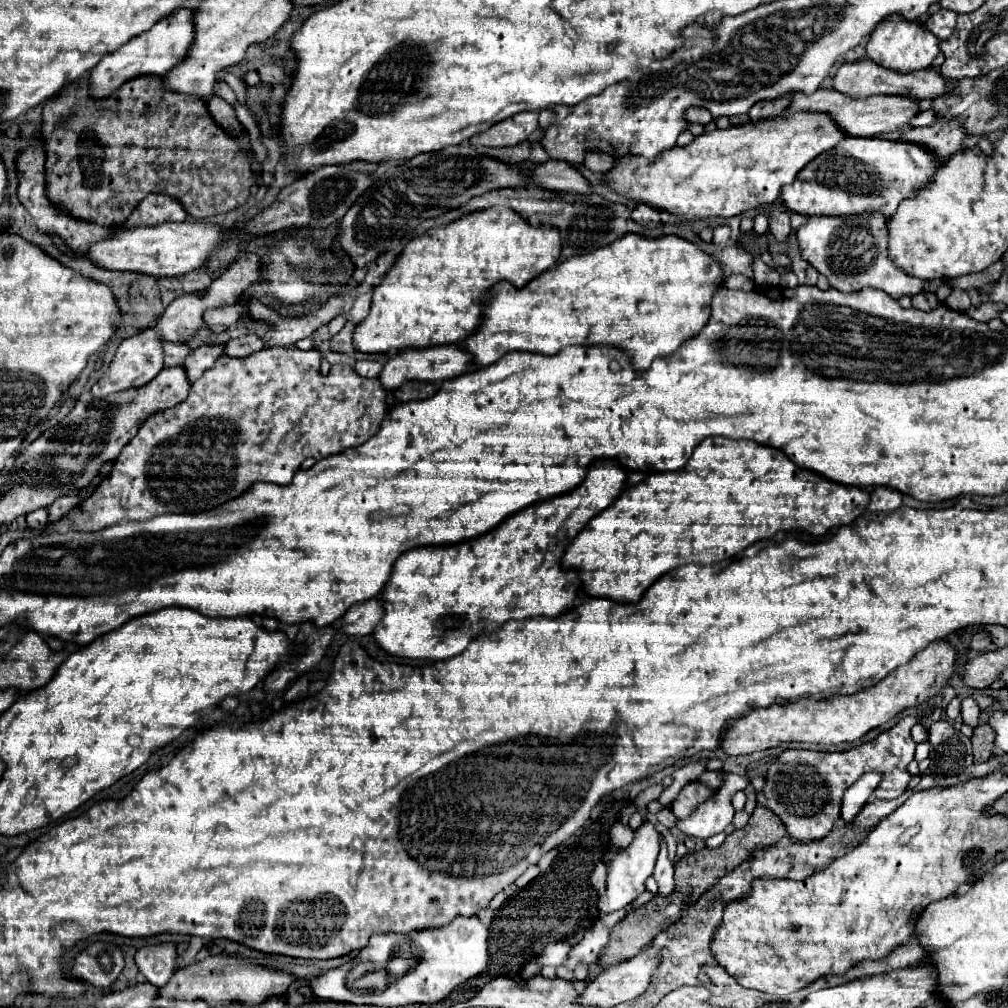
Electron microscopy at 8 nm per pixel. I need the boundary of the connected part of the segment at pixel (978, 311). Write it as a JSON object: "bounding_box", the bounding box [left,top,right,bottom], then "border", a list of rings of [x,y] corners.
{"bounding_box":[965,302,1001,322],"border":[[[981,302],[981,304],[965,310],[965,314],[977,322],[989,322],[991,318],[999,318],[1001,308],[999,308],[999,304],[993,304],[993,302]]]}

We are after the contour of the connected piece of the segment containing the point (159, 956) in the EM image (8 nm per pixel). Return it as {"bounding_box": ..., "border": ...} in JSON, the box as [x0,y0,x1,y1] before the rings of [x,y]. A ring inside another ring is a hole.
{"bounding_box":[135,944,175,986],"border":[[[159,944],[159,946],[145,946],[137,950],[135,964],[139,972],[151,982],[153,986],[165,986],[167,980],[175,972],[175,944]]]}

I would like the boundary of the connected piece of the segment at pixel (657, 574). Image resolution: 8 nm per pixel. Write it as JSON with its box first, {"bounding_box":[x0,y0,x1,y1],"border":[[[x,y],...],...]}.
{"bounding_box":[563,436,869,602],"border":[[[713,436],[713,438],[705,438],[693,452],[693,456],[689,458],[689,462],[675,472],[653,472],[649,474],[645,480],[641,480],[635,486],[625,488],[619,498],[601,514],[597,514],[573,540],[571,546],[567,546],[565,554],[563,554],[563,568],[565,570],[579,570],[579,580],[583,580],[583,590],[593,596],[593,598],[611,598],[613,602],[637,602],[643,592],[657,580],[661,578],[667,570],[673,570],[675,566],[685,566],[685,564],[697,564],[697,566],[707,566],[713,562],[719,562],[723,558],[733,558],[735,554],[739,554],[741,550],[745,550],[747,546],[751,546],[757,540],[767,540],[771,536],[775,536],[777,532],[785,530],[799,530],[799,532],[809,532],[813,536],[821,536],[825,532],[829,532],[831,528],[837,526],[845,526],[851,524],[857,516],[861,516],[867,510],[867,502],[869,502],[869,492],[855,488],[855,486],[843,486],[837,482],[831,482],[811,470],[803,470],[799,466],[795,466],[781,450],[773,450],[761,444],[755,444],[751,440],[727,440],[723,436]]]}

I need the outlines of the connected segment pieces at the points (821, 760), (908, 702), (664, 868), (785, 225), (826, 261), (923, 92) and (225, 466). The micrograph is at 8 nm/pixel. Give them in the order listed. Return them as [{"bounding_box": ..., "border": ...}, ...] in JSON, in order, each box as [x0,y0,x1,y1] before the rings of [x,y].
[{"bounding_box":[757,716,921,842],"border":[[[905,716],[903,720],[899,720],[899,724],[895,724],[891,730],[879,734],[875,740],[871,742],[865,742],[861,744],[859,748],[853,748],[853,750],[845,750],[845,752],[813,752],[813,750],[785,750],[775,764],[771,764],[769,772],[767,772],[767,782],[765,782],[765,788],[757,794],[757,804],[769,808],[771,812],[775,812],[785,828],[787,828],[787,834],[789,838],[797,840],[797,842],[811,842],[811,840],[819,840],[819,838],[825,838],[833,826],[837,824],[839,820],[839,806],[841,806],[841,798],[843,798],[843,792],[853,784],[857,782],[865,772],[871,772],[871,770],[877,770],[877,772],[883,772],[885,778],[883,782],[877,786],[877,790],[873,792],[872,798],[881,800],[893,800],[898,796],[901,796],[911,780],[911,774],[905,770],[907,764],[913,760],[913,754],[915,754],[915,742],[911,740],[911,728],[921,722],[919,716]]]},{"bounding_box":[721,642,957,756],"border":[[[931,642],[925,650],[915,654],[907,664],[903,664],[897,670],[893,670],[891,674],[887,674],[879,684],[875,684],[875,686],[871,686],[867,690],[861,690],[857,694],[851,694],[851,696],[831,696],[827,700],[799,700],[799,702],[791,702],[791,704],[773,704],[773,706],[767,706],[767,708],[755,708],[747,716],[741,716],[725,732],[723,742],[721,742],[721,750],[725,754],[729,754],[729,756],[743,756],[743,754],[761,752],[761,750],[767,750],[767,748],[777,748],[783,742],[841,744],[841,742],[859,740],[869,730],[885,724],[887,720],[891,720],[901,710],[913,708],[915,702],[917,704],[925,704],[927,700],[931,700],[947,684],[947,680],[953,676],[955,658],[957,658],[957,652],[951,648],[951,644],[947,644],[947,642]]]},{"bounding_box":[653,842,675,896],"border":[[[665,842],[661,844],[661,852],[659,852],[659,858],[657,858],[653,876],[655,876],[657,884],[659,884],[659,894],[661,896],[669,896],[673,892],[675,884],[673,884],[673,862],[667,858]]]},{"bounding_box":[769,204,791,242],"border":[[[773,204],[771,208],[775,208],[769,216],[769,234],[777,240],[777,242],[787,242],[789,234],[791,234],[791,226],[789,226],[789,214],[785,210],[785,206]]]},{"bounding_box":[795,214,923,298],"border":[[[851,214],[847,218],[811,216],[807,224],[795,232],[799,254],[819,274],[829,280],[829,286],[839,292],[859,292],[863,288],[879,288],[891,298],[915,296],[923,292],[923,280],[899,270],[887,254],[887,226],[881,214]]]},{"bounding_box":[833,60,953,100],"border":[[[859,60],[853,64],[843,64],[833,78],[833,88],[841,94],[847,94],[851,98],[867,98],[867,96],[875,96],[875,94],[889,94],[889,96],[909,96],[909,98],[917,98],[917,100],[925,100],[925,98],[939,98],[943,94],[951,94],[953,86],[933,68],[927,70],[917,70],[911,74],[897,74],[893,70],[887,70],[883,66],[877,66],[871,60]]]},{"bounding_box":[45,346,387,534],"border":[[[269,346],[245,358],[221,356],[207,374],[191,384],[191,394],[185,402],[153,414],[141,426],[137,436],[121,450],[111,472],[81,508],[73,508],[57,524],[49,526],[45,534],[73,528],[81,532],[103,530],[117,520],[147,520],[167,512],[205,512],[241,496],[253,482],[289,484],[305,458],[321,460],[331,454],[341,454],[347,448],[361,446],[381,428],[387,412],[387,392],[377,378],[361,378],[347,364],[333,364],[329,374],[321,376],[319,362],[319,352],[303,352],[295,346]]]}]

